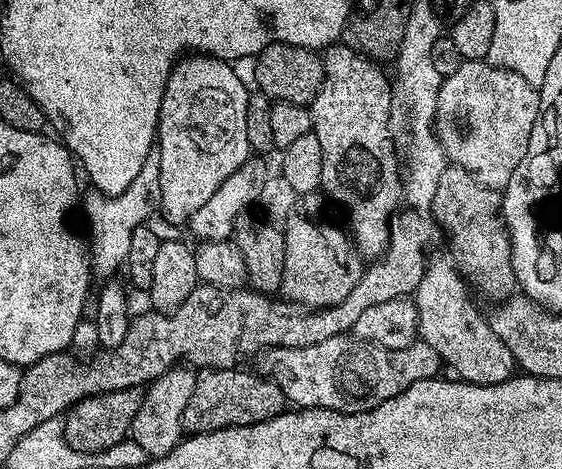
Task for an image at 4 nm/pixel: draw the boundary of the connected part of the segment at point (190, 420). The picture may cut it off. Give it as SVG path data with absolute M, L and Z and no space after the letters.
M237 367L203 368L197 373L192 398L188 398L188 406L184 406L182 415L182 427L187 433L215 432L221 428L259 424L287 411L286 396L273 380L238 371L242 370Z

